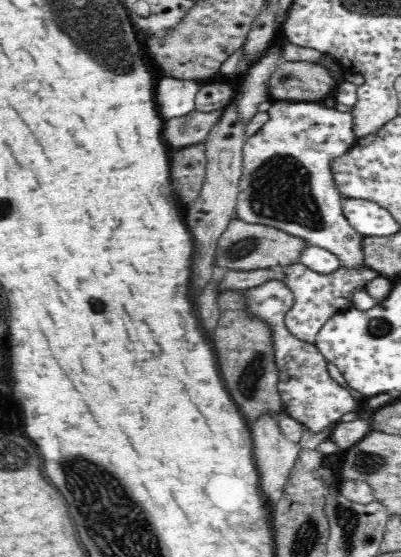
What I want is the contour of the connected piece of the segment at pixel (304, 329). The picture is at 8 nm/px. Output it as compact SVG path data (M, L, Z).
M297 263L281 268L286 274L284 282L293 291L294 303L291 310L285 315L285 327L291 335L297 337L301 342L316 344L316 334L319 329L331 318L333 314L347 312L354 308L351 300L351 292L359 286L369 285L379 274L377 271L365 267L362 271L357 269L345 269L339 267L334 273L323 275L309 268L303 263Z

